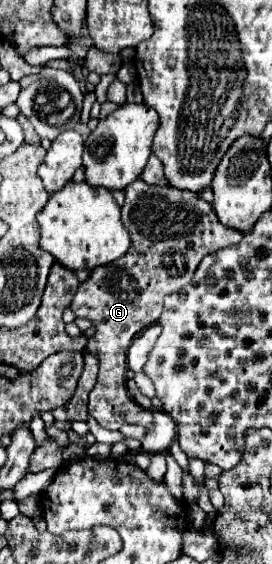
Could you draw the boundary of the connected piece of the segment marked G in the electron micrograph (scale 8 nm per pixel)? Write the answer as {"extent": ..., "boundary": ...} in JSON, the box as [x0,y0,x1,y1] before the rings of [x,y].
{"extent":[72,180,242,430],"boundary":[[[134,180],[134,184],[128,184],[128,188],[124,190],[126,200],[122,206],[122,224],[126,226],[126,230],[130,232],[132,244],[130,250],[114,260],[112,264],[94,268],[88,276],[86,282],[80,284],[80,288],[76,290],[76,296],[72,298],[72,312],[76,316],[88,318],[92,320],[96,334],[92,338],[88,338],[86,350],[98,356],[100,362],[100,372],[98,372],[98,382],[90,392],[90,400],[88,400],[88,414],[104,428],[108,430],[120,430],[120,426],[124,422],[130,424],[142,424],[142,426],[150,426],[152,424],[152,416],[148,410],[144,410],[142,406],[138,406],[126,388],[126,352],[132,344],[132,338],[146,330],[148,326],[156,324],[160,314],[162,314],[162,306],[164,306],[164,296],[184,288],[194,272],[196,266],[202,262],[204,256],[226,248],[226,246],[234,246],[238,244],[238,240],[242,238],[242,232],[232,232],[232,228],[224,228],[224,224],[220,224],[214,208],[196,192],[192,190],[180,190],[174,188],[170,184],[146,184],[144,180]]]}

